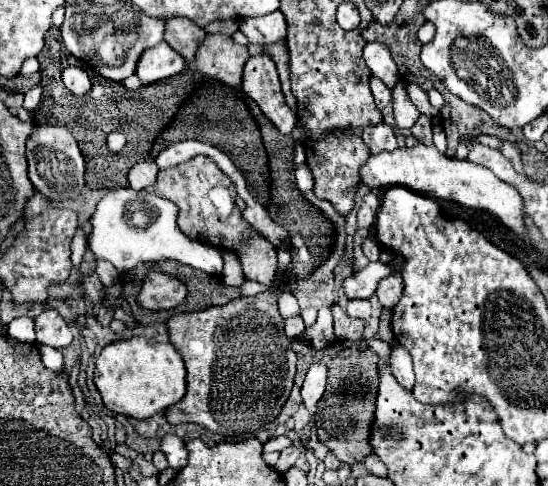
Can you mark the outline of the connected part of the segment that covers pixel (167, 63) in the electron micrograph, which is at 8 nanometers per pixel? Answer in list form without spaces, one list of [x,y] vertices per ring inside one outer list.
[[[163,41],[151,49],[145,49],[145,53],[141,55],[141,59],[137,63],[135,75],[145,85],[149,85],[149,83],[173,77],[173,75],[181,73],[185,67],[187,67],[185,59]]]

